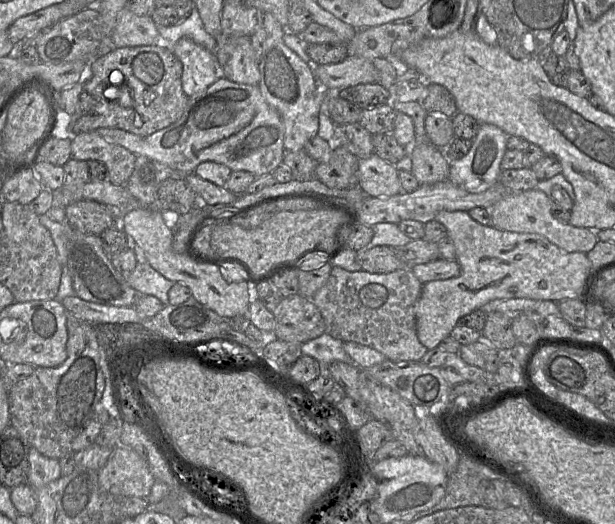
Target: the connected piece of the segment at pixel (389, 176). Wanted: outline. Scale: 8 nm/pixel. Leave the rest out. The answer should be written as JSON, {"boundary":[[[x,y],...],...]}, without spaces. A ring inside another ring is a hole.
{"boundary":[[[375,154],[359,159],[358,186],[369,196],[377,198],[402,192],[395,166]]]}

